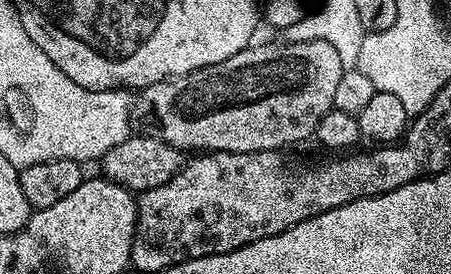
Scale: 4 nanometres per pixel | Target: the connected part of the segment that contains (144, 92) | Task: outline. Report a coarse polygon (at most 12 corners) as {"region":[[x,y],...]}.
{"region":[[250,43],[140,89],[140,135],[190,153],[316,133],[335,46]]}

